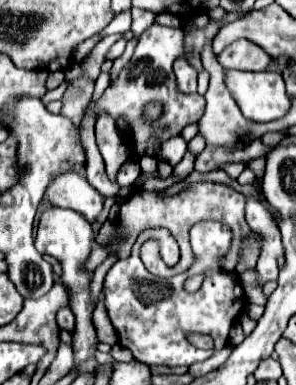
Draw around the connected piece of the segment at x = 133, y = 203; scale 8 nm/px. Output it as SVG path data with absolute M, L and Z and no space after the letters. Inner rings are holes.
M195 182L189 188L173 194L173 196L161 196L159 190L135 190L129 198L123 200L121 210L119 210L119 228L121 228L121 236L115 238L109 244L109 252L115 254L117 258L127 258L131 252L131 246L135 244L135 238L141 230L151 228L151 226L163 226L169 228L171 234L177 238L179 248L181 248L181 260L173 266L167 268L169 274L179 274L185 272L191 262L193 262L193 254L191 254L191 246L189 246L189 232L193 224L201 222L201 220L217 220L227 224L233 232L235 232L235 242L231 244L231 250L227 254L227 258L223 258L223 266L227 270L235 270L237 260L239 260L239 250L243 246L243 240L247 240L251 236L251 228L245 222L245 196L239 194L237 190L233 190L231 186L225 184L215 184L215 182ZM123 230L133 230L131 234L127 234L127 242L123 242Z

